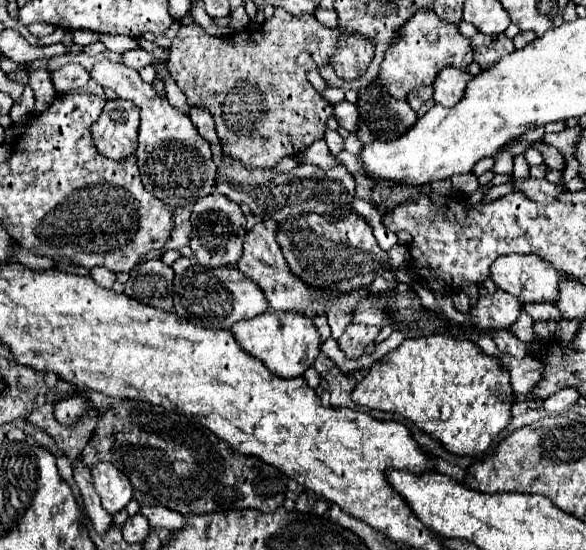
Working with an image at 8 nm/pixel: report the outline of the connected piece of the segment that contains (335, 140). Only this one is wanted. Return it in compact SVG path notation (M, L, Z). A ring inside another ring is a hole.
M327 129L324 135L324 140L333 155L337 155L344 149L344 139L340 136L337 130Z

